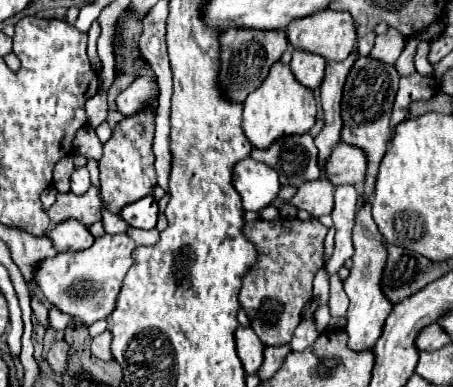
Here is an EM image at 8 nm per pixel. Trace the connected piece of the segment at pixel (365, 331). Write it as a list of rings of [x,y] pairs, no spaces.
[[[362,203],[358,213],[356,213],[356,225],[354,225],[354,265],[350,269],[350,277],[344,281],[346,295],[350,297],[350,307],[346,311],[346,333],[348,333],[348,347],[352,351],[364,351],[372,349],[376,345],[376,339],[382,333],[384,321],[388,313],[392,311],[392,303],[384,299],[386,295],[380,289],[380,275],[386,263],[386,249],[384,249],[384,239],[370,215],[370,203]]]

